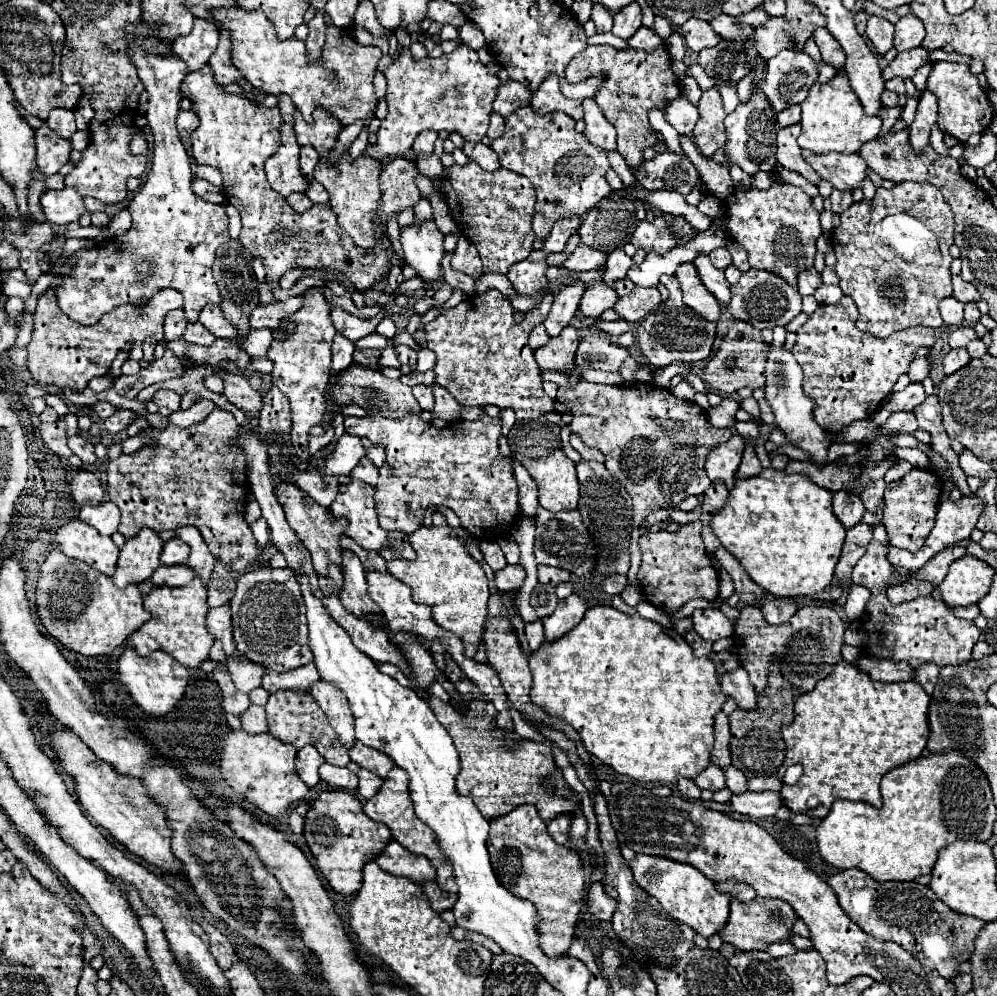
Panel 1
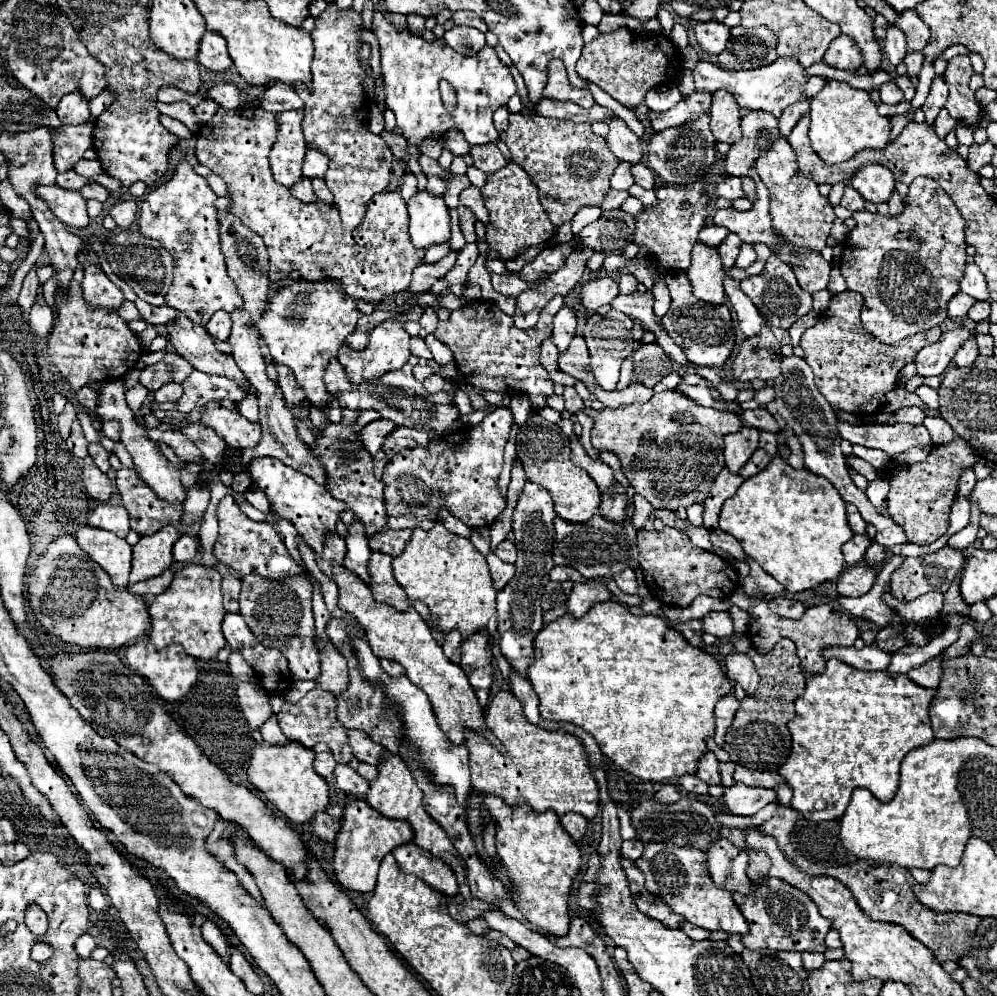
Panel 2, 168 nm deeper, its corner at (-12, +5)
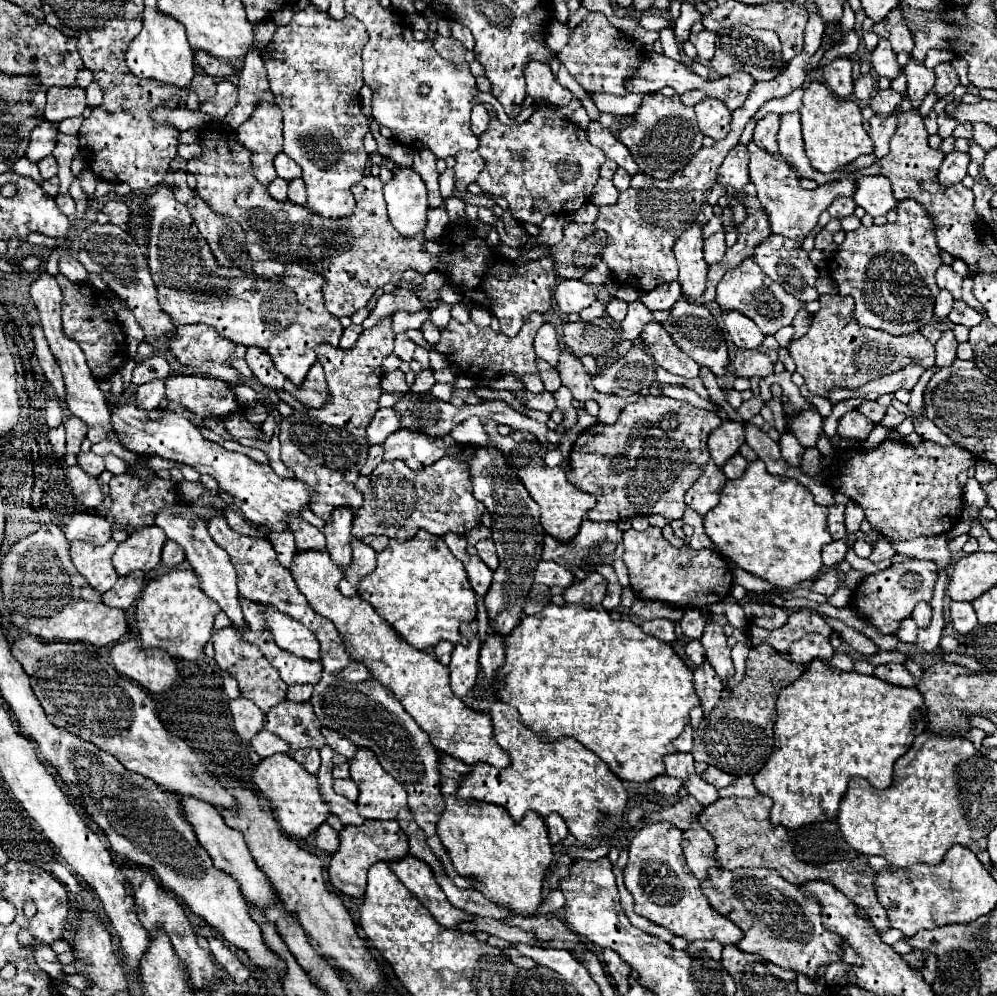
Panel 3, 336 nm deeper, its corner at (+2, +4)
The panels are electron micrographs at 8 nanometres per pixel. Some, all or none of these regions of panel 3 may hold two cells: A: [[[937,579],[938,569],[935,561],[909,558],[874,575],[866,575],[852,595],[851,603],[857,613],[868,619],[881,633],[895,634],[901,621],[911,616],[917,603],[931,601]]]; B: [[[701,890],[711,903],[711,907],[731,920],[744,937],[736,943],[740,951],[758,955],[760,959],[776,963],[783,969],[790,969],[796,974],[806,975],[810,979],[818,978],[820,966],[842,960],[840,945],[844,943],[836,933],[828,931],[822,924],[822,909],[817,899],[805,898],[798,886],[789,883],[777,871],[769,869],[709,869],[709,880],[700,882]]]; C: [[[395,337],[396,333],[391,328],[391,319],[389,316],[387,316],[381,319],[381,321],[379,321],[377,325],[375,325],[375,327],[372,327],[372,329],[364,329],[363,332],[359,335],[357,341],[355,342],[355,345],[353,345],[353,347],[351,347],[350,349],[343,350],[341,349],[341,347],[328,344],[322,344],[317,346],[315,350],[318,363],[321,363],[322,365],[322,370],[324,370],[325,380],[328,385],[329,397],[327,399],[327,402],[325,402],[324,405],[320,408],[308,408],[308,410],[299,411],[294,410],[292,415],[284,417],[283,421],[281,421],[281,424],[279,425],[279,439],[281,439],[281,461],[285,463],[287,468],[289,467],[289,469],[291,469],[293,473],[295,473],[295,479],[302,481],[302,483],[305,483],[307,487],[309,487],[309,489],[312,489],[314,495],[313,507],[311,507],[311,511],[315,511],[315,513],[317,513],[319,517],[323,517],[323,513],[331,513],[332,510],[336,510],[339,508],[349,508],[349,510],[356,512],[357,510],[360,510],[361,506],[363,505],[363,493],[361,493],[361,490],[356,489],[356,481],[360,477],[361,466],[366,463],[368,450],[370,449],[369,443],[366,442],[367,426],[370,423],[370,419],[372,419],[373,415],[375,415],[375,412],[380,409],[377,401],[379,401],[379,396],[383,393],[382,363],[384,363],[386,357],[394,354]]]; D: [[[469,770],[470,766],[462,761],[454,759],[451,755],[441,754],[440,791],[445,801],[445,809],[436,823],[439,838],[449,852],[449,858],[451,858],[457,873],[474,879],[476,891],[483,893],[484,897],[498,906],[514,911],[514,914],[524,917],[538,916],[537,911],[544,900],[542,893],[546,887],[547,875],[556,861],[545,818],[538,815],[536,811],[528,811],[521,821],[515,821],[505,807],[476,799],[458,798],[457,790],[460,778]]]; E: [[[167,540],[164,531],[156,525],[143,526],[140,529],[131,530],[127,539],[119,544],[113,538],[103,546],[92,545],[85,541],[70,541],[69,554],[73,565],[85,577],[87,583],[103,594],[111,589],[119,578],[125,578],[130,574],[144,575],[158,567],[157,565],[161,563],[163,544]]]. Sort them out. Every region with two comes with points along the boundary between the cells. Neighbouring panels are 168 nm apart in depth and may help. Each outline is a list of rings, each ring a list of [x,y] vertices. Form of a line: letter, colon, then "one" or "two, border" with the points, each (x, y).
A: one
B: one
C: one
D: one
E: two, border (118, 544), (112, 555), (111, 563), (114, 571), (120, 577)

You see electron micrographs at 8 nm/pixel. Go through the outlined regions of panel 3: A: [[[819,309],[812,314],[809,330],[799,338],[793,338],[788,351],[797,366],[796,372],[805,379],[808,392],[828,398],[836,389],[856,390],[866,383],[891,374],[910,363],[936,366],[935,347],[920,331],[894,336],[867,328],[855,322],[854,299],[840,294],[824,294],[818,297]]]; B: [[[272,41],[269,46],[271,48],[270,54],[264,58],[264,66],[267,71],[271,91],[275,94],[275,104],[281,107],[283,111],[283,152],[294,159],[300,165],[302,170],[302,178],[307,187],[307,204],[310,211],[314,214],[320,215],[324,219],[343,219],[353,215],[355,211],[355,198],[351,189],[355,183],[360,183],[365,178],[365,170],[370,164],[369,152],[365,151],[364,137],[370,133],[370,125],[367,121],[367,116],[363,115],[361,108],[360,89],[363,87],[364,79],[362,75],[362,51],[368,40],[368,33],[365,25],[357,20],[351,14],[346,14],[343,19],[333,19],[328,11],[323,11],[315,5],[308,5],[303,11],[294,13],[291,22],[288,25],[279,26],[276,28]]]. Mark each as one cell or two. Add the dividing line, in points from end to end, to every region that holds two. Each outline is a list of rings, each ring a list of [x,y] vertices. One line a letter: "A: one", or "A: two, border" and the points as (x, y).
A: one
B: one

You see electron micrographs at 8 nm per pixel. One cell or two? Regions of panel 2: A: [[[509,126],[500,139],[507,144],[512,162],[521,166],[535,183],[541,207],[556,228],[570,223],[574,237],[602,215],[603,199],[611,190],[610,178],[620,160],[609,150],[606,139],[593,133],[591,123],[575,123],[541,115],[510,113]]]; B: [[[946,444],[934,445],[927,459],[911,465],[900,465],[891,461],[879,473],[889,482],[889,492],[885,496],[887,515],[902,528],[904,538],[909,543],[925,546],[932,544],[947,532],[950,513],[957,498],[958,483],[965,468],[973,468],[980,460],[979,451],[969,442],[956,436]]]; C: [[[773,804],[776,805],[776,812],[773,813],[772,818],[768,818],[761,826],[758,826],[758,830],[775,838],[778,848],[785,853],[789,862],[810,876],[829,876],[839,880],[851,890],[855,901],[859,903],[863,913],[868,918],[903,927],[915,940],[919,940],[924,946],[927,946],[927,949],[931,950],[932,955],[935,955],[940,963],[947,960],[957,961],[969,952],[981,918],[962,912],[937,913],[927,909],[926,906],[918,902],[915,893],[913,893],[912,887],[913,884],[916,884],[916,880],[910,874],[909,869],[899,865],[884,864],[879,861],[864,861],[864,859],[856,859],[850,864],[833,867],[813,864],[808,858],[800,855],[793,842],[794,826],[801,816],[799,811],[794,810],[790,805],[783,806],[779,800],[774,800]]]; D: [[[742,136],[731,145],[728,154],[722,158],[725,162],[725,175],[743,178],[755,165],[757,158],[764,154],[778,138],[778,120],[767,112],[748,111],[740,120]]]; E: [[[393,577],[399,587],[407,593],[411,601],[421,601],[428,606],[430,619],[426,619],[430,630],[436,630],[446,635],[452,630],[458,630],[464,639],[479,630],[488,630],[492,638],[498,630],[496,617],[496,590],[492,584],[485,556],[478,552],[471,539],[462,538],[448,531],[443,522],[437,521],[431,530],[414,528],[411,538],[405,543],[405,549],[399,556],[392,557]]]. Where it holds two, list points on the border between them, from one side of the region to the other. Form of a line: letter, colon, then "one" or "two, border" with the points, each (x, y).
A: two, border (599, 207), (594, 205), (581, 207), (574, 214), (570, 222)
B: one
C: one
D: one
E: one

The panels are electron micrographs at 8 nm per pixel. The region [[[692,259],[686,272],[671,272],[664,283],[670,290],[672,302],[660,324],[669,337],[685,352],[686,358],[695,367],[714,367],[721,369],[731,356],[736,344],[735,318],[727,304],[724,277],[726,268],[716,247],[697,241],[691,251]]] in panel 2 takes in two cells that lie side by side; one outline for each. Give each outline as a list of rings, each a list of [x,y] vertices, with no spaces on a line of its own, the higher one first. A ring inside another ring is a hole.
[[[697,241],[691,251],[692,259],[686,270],[692,286],[693,295],[709,304],[727,303],[724,277],[726,268],[716,247],[711,247]]]
[[[686,272],[668,273],[664,283],[670,290],[672,302],[667,314],[660,318],[660,324],[669,337],[683,349],[686,358],[695,367],[721,369],[736,344],[734,332],[736,322],[729,304],[715,305],[699,300],[693,295]]]

